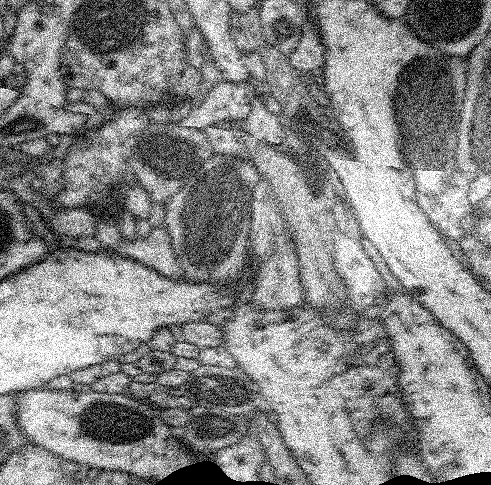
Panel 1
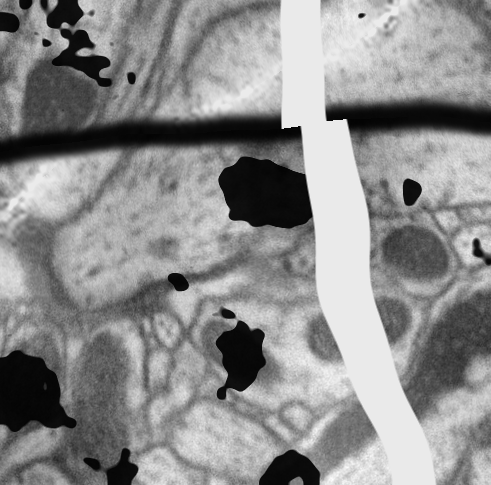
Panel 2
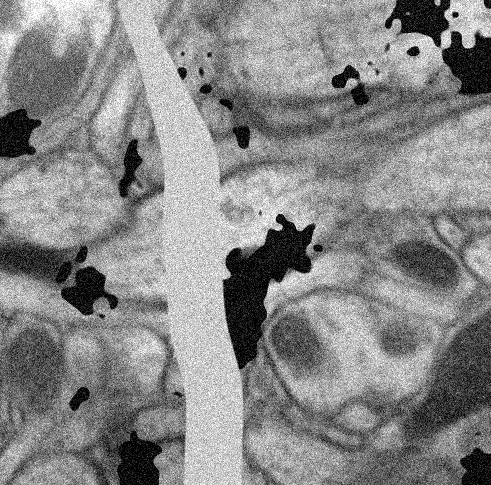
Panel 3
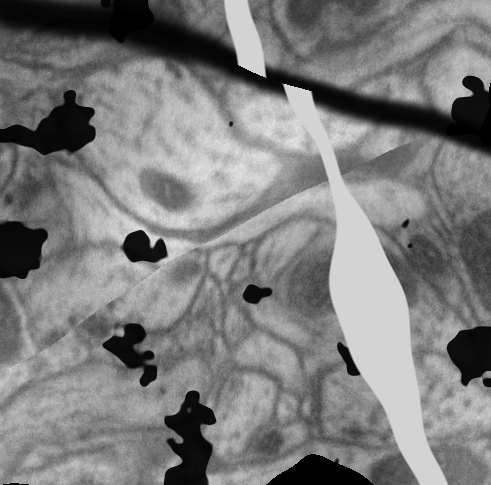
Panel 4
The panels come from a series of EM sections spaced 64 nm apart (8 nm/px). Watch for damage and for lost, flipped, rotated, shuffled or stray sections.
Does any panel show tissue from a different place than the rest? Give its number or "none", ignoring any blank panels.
1

